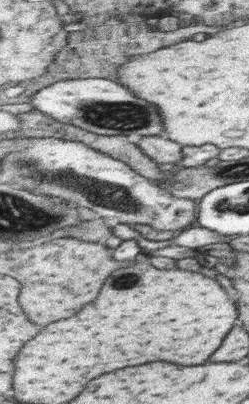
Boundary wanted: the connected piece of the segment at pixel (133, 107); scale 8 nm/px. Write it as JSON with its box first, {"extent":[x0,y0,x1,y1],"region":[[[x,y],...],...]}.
{"extent":[29,78,164,136],"region":[[[106,78],[56,80],[51,86],[34,93],[29,104],[56,121],[100,135],[118,136],[134,133],[138,136],[156,136],[164,132],[162,118],[154,104],[146,104],[142,98],[136,98],[122,84]]]}

